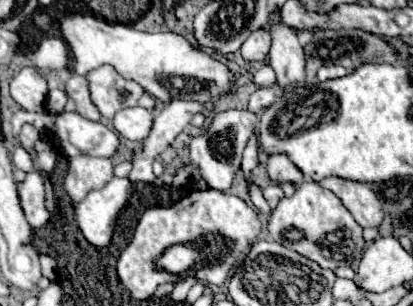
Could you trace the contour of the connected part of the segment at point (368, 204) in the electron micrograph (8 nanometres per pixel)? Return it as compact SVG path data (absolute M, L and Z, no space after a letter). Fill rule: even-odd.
M326 177L318 183L342 201L342 205L352 213L360 227L378 227L382 223L380 201L366 183L350 179L342 181L340 177Z

